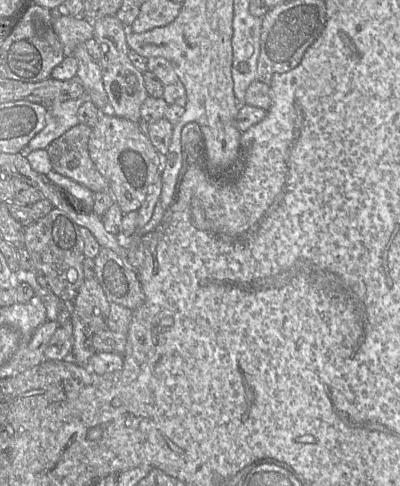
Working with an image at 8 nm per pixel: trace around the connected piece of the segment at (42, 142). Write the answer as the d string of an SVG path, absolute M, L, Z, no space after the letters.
M81 97L63 101L47 108L45 127L31 139L20 153L27 157L32 151L47 149L53 140L78 125L78 110L86 100L88 100L87 97Z

